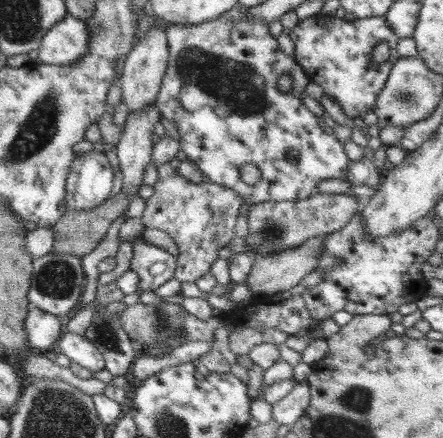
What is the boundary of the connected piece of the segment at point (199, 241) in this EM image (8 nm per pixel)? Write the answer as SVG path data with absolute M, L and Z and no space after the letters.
M169 163L156 170L159 179L152 187L154 193L147 200L141 223L146 228L159 228L173 238L179 251L174 278L186 286L194 286L199 278L211 271L213 262L219 258L219 248L225 248L235 238L235 223L244 201L237 192L208 180L200 184L189 183Z

